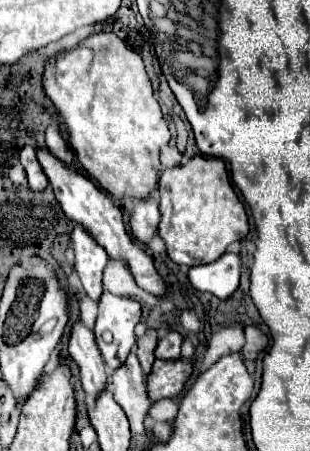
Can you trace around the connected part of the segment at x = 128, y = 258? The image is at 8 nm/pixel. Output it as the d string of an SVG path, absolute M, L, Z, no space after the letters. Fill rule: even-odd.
M37 151L37 157L39 157L39 163L41 163L41 167L43 167L43 171L45 171L45 175L47 175L47 179L51 183L51 187L53 187L53 191L55 191L55 197L57 197L57 201L59 201L65 217L69 221L73 221L73 223L79 223L101 247L105 247L105 251L107 251L107 255L111 259L123 261L129 267L133 279L137 283L137 287L141 287L143 291L147 291L147 293L151 293L155 297L165 295L167 293L165 281L155 271L151 257L127 233L121 209L113 203L113 199L107 193L103 193L101 189L97 189L93 185L93 181L87 179L85 175L81 175L81 173L77 173L73 169L67 169L67 165L55 161L55 157L51 157L51 153Z

